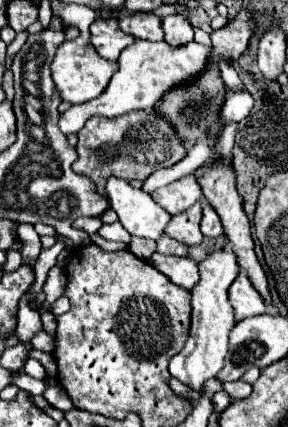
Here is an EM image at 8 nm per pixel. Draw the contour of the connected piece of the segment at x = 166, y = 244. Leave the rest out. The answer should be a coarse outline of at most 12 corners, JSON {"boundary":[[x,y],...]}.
{"boundary":[[169,236],[157,240],[157,252],[187,256],[189,248]]}

